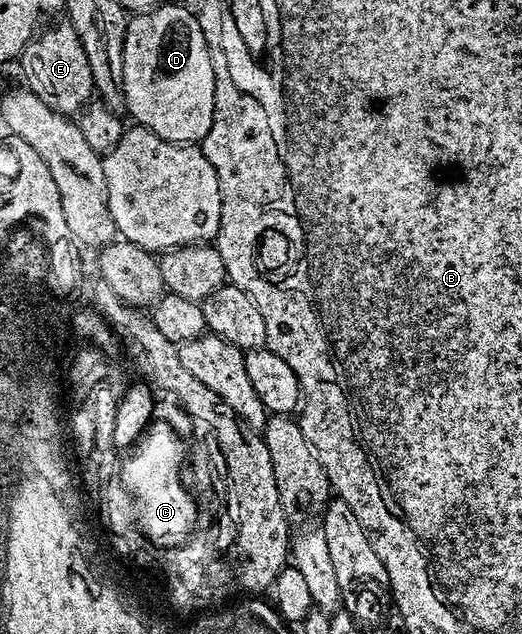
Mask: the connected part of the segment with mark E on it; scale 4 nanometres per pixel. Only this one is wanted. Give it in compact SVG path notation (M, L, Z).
M62 20L54 28L53 34L45 34L39 38L30 41L19 55L21 70L29 77L28 85L60 114L73 116L84 111L87 103L94 97L95 87L87 56L72 23Z

